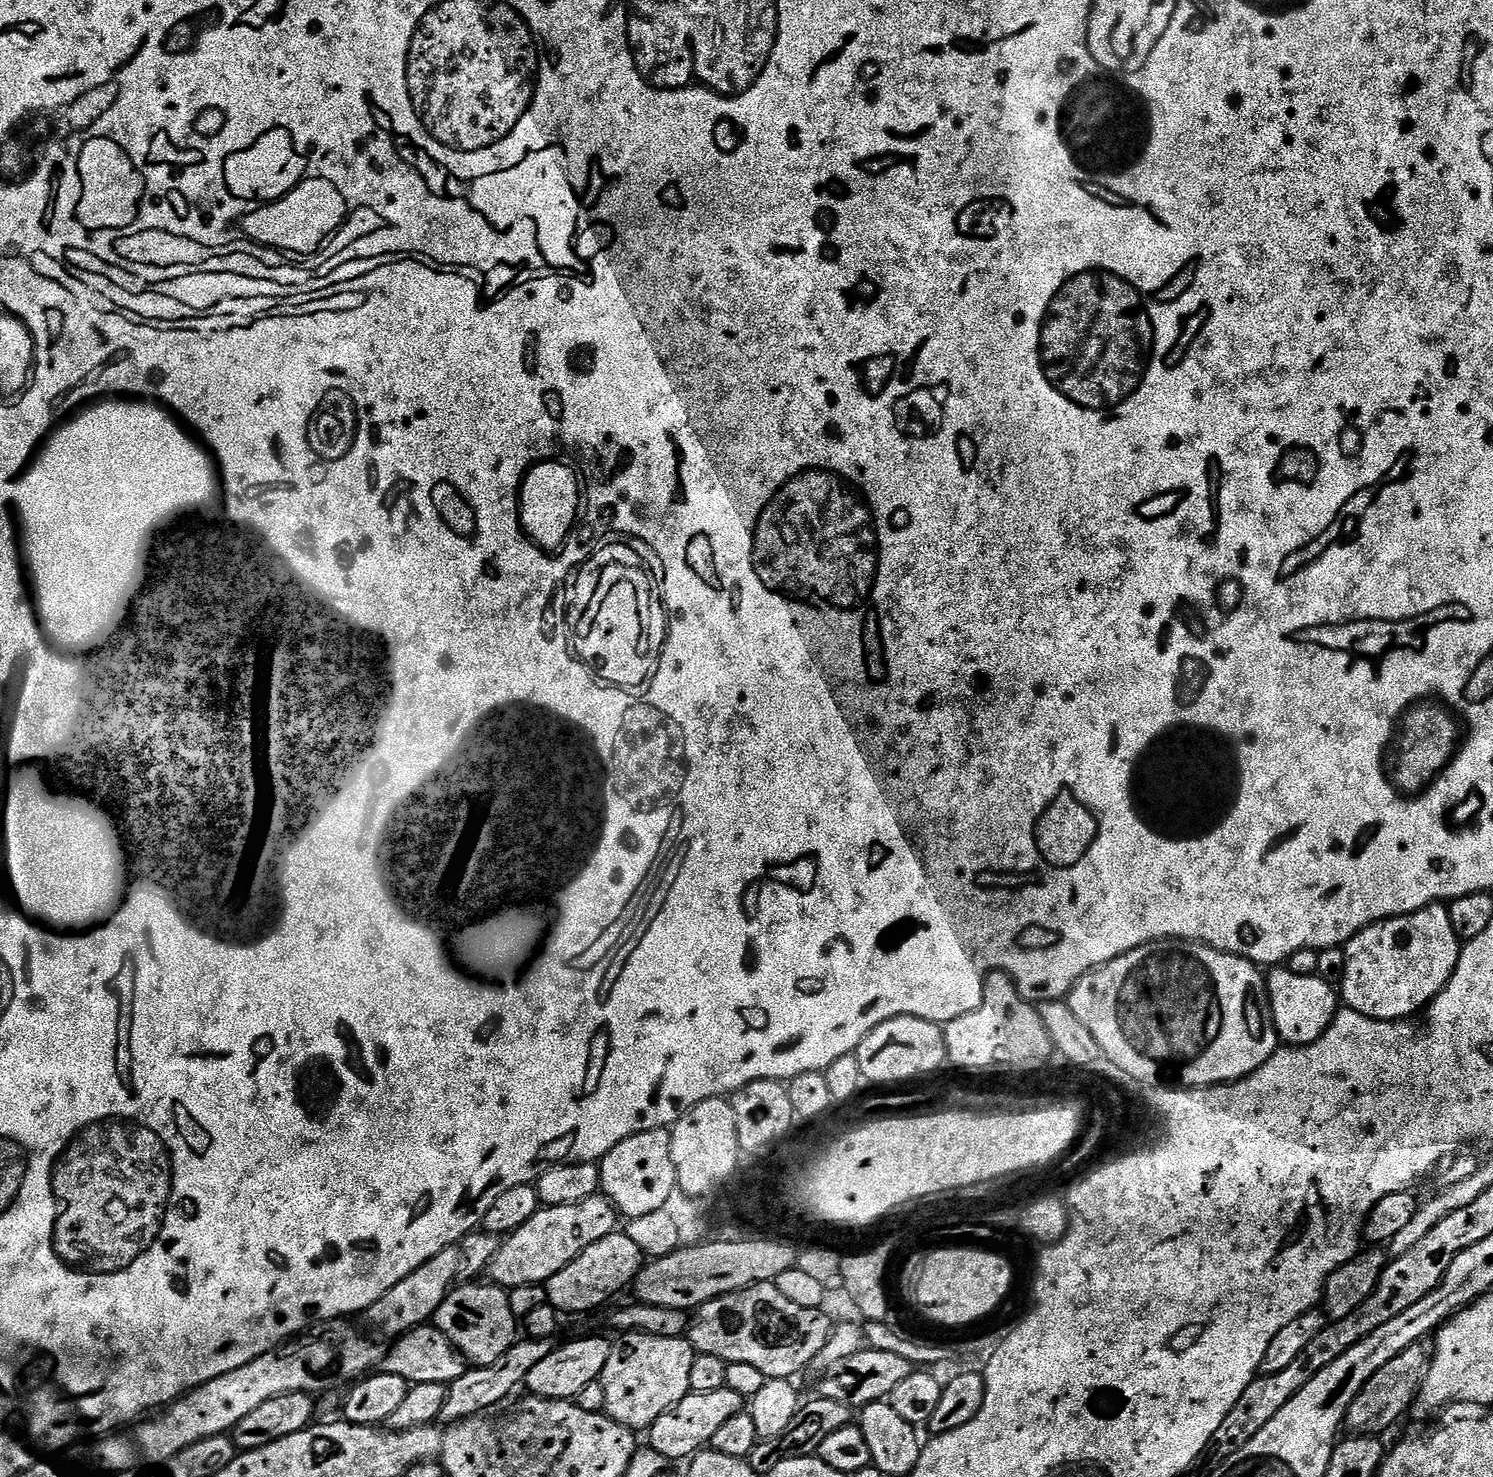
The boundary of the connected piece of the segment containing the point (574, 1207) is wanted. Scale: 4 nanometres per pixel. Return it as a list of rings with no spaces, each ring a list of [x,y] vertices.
[[[597,1194],[582,1201],[572,1203],[553,1203],[551,1206],[542,1206],[530,1218],[530,1222],[522,1222],[518,1230],[503,1237],[498,1254],[490,1262],[486,1273],[491,1283],[511,1290],[527,1284],[547,1285],[558,1270],[570,1266],[586,1246],[594,1246],[601,1238],[606,1238],[617,1231],[618,1213],[612,1201],[603,1194]]]

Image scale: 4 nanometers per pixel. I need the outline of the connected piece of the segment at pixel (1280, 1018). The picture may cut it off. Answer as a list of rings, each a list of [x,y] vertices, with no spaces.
[[[1287,966],[1273,967],[1266,979],[1276,1035],[1285,1045],[1313,1044],[1318,1038],[1322,1038],[1322,1034],[1326,1034],[1338,1011],[1338,992],[1333,985],[1325,982],[1321,976],[1294,974]]]

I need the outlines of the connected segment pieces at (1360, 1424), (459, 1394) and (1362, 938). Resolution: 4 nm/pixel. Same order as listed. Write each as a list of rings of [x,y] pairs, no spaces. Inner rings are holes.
[[[1418,1343],[1402,1350],[1398,1358],[1390,1358],[1390,1362],[1386,1362],[1386,1366],[1382,1366],[1382,1370],[1375,1372],[1370,1382],[1366,1382],[1366,1386],[1362,1386],[1358,1398],[1350,1402],[1344,1419],[1349,1433],[1384,1434],[1380,1432],[1394,1427],[1407,1414],[1408,1408],[1410,1412],[1417,1396],[1420,1395],[1420,1387],[1430,1363],[1429,1349],[1426,1350],[1424,1347],[1423,1343]]]
[[[520,1338],[510,1350],[506,1350],[506,1354],[502,1354],[502,1358],[498,1358],[498,1362],[490,1362],[490,1366],[469,1367],[468,1372],[458,1378],[458,1382],[447,1385],[448,1398],[443,1419],[448,1422],[468,1420],[471,1416],[479,1416],[495,1409],[492,1408],[495,1404],[502,1403],[519,1384],[521,1387],[527,1381],[530,1370],[534,1370],[534,1366],[538,1366],[538,1362],[542,1362],[542,1358],[546,1358],[553,1347],[552,1340]]]
[[[1443,903],[1431,904],[1392,920],[1380,920],[1361,930],[1344,948],[1346,978],[1342,985],[1343,1003],[1371,1020],[1408,1020],[1415,1012],[1423,1013],[1450,982],[1458,966],[1461,947],[1454,922],[1450,922],[1450,914]]]

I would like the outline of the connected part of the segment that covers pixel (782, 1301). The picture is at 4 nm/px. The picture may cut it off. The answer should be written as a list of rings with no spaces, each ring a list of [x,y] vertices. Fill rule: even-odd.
[[[769,1282],[751,1284],[748,1288],[719,1296],[700,1305],[691,1317],[686,1336],[699,1354],[714,1354],[714,1358],[722,1358],[727,1364],[746,1362],[757,1370],[762,1370],[762,1374],[769,1380],[792,1380],[803,1368],[805,1371],[814,1358],[818,1358],[818,1350],[826,1346],[832,1336],[833,1327],[832,1319],[820,1312],[820,1309],[790,1302],[790,1298],[782,1295],[782,1290],[778,1290],[775,1282]]]

